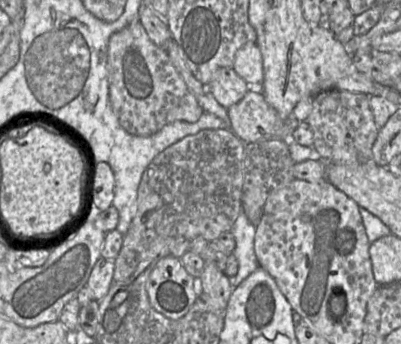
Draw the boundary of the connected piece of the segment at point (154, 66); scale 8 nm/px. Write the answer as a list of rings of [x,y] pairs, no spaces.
[[[139,20],[111,35],[107,69],[112,110],[129,134],[150,136],[175,121],[195,123],[204,112],[165,49],[151,41]]]

